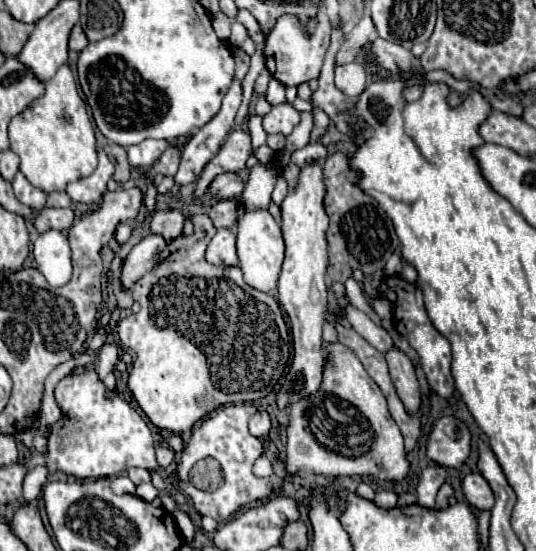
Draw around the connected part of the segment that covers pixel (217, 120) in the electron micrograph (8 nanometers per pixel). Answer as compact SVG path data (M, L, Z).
M235 49L233 57L235 57L235 77L233 77L233 83L231 83L227 95L223 97L221 109L219 109L217 115L213 115L213 117L211 117L211 119L209 119L209 121L207 121L207 123L205 123L205 125L187 141L187 143L185 143L185 147L183 147L181 163L179 163L179 169L177 169L177 173L175 173L175 181L177 181L179 185L187 185L187 183L195 181L195 177L203 171L203 167L215 157L215 153L219 151L221 143L225 141L225 137L229 135L229 131L231 131L231 127L233 127L235 113L237 113L239 105L241 105L241 81L243 81L243 77L245 77L245 73L249 71L249 63L251 63L249 55L243 53L241 49Z

